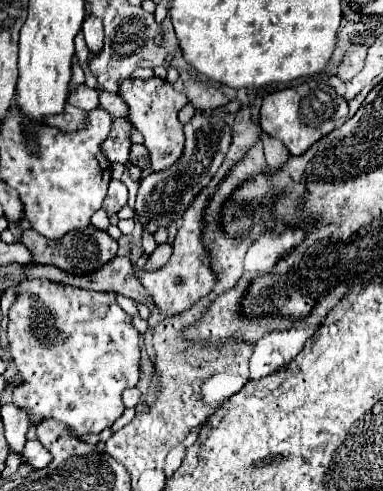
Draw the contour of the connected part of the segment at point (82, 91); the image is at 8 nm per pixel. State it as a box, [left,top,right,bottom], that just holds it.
[68,84,100,110]

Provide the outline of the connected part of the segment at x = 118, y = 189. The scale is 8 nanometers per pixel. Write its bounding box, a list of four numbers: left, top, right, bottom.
[102,180,128,216]

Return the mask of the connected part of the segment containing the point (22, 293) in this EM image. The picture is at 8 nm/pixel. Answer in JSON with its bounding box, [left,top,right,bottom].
[6,280,140,436]

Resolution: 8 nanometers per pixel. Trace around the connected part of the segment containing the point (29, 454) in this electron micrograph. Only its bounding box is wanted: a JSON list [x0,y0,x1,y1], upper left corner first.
[22,440,52,468]

